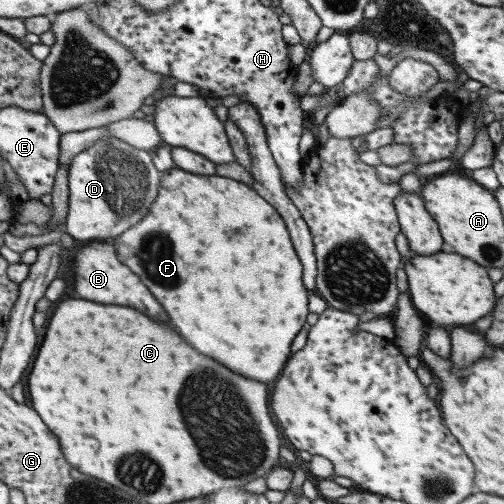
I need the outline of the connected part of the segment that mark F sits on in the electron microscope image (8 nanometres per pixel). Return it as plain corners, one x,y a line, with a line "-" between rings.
174,166
174,168
169,168
160,174
156,197
149,206
147,214
143,216
143,220
139,220
137,224
133,224
133,228
126,228
121,234
114,237
112,246
114,252
117,252
117,256
119,256
119,262
127,264
131,268
131,272
135,272
139,276
139,280
143,280
147,290
163,306
165,314
169,316
169,322
177,328
177,334
189,346
193,346
197,352
221,362
225,368
237,372
245,378
251,378
257,382
271,382
271,380
276,380
285,360
289,358
289,352
291,352
289,344
291,344
293,336
301,330
308,314
308,290
301,286
301,264
299,264
299,260
291,248
291,242
289,242
289,236
285,230
286,226
283,224
283,219
277,214
277,211
248,185
217,175
189,174

